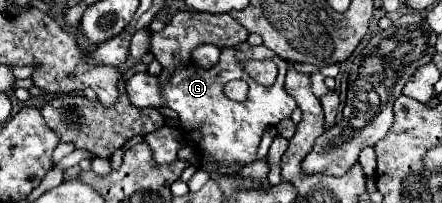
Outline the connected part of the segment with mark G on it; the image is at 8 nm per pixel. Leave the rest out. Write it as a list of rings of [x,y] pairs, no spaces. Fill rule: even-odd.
[[[243,42],[239,46],[223,48],[221,58],[213,68],[201,68],[193,64],[177,66],[167,84],[161,84],[159,76],[153,76],[149,72],[139,72],[127,80],[127,98],[133,106],[167,106],[179,114],[177,128],[159,128],[143,138],[153,150],[153,162],[157,166],[173,164],[177,160],[177,152],[183,146],[195,146],[199,142],[205,156],[209,156],[217,164],[245,166],[257,160],[263,132],[269,126],[277,126],[281,120],[289,118],[297,108],[297,102],[285,88],[285,60],[275,56],[275,64],[279,68],[277,80],[273,86],[261,86],[241,70],[241,58],[273,58],[273,52],[267,46],[251,46],[249,42]],[[235,78],[243,78],[249,84],[249,96],[245,102],[229,100],[223,94],[223,86]]]

